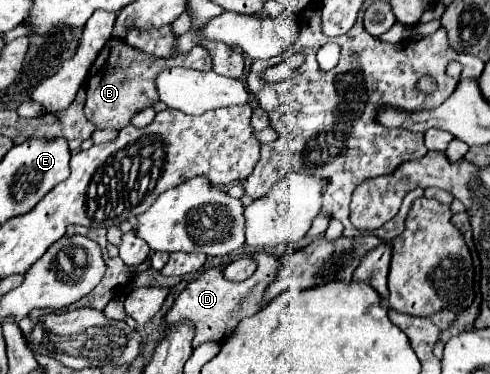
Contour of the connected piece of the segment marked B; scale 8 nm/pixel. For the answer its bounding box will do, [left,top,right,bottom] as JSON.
[86,39,210,129]

